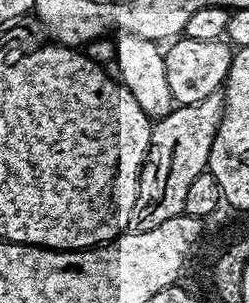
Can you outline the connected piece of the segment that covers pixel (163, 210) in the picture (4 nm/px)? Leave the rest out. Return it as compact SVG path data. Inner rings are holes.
M220 94L203 97L198 103L182 103L173 111L156 120L149 133L149 151L141 166L141 176L137 182L137 196L131 216L134 231L155 229L171 217L185 214L189 186L205 172L211 157L211 145L225 115L225 100Z

